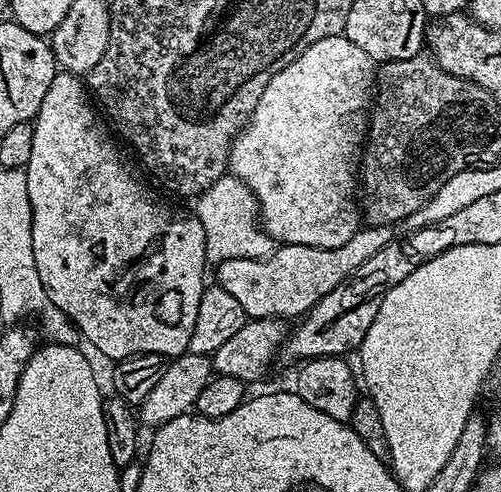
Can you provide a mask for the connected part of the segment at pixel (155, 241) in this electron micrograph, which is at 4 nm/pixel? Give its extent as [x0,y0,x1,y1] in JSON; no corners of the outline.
[25,70,209,361]

